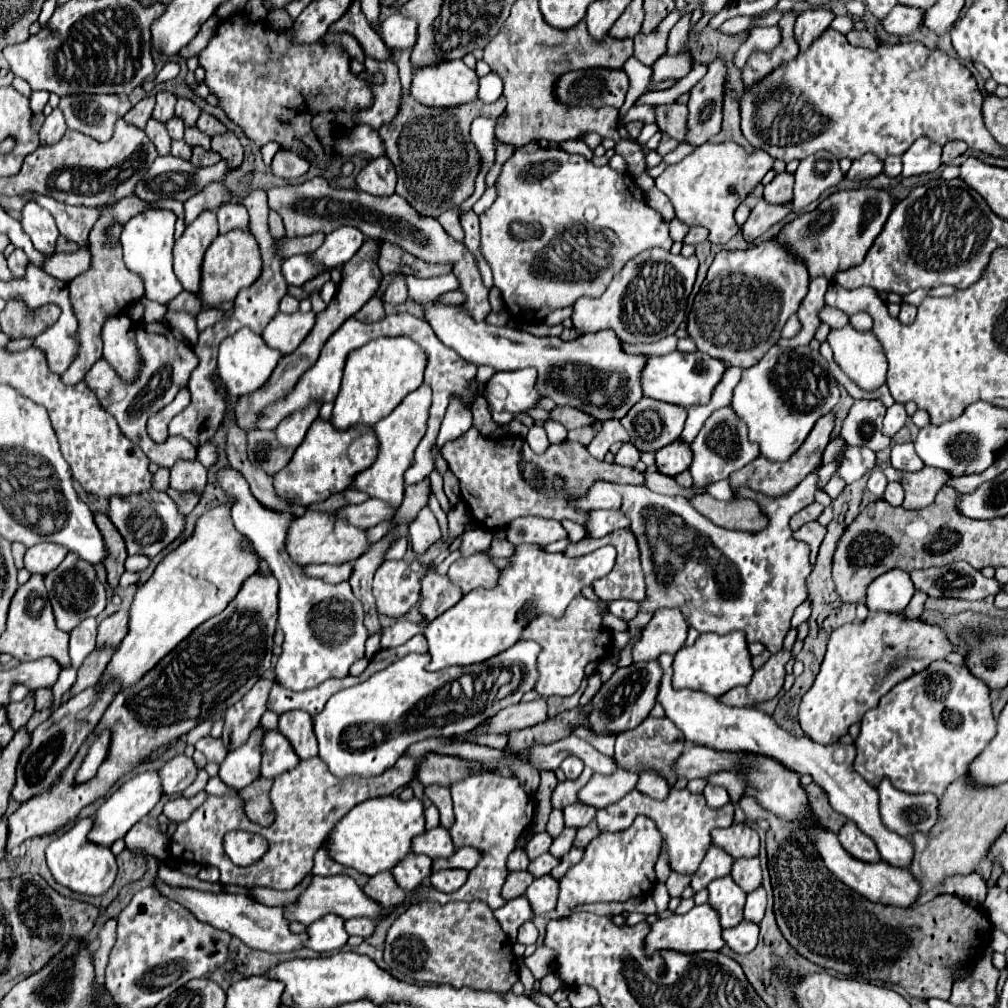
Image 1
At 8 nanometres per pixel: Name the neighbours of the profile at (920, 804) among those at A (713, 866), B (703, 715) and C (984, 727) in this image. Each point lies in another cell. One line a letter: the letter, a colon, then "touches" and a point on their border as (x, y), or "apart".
A: apart
B: touches (882, 820)
C: touches (907, 791)

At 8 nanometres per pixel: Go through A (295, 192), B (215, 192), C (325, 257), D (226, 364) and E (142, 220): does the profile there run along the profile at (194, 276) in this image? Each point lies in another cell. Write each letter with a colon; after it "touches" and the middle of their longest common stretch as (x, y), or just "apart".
A: apart
B: touches (199, 215)
C: apart
D: apart
E: touches (173, 269)

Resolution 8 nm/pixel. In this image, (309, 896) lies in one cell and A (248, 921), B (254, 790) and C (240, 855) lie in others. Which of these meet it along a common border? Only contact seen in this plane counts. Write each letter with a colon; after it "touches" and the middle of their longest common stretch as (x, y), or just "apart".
A: touches (284, 916)
B: apart
C: apart

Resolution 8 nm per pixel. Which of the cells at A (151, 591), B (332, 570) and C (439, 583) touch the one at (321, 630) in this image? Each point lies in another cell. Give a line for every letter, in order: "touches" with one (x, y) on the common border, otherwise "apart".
A: touches (240, 532)
B: touches (322, 579)
C: apart

